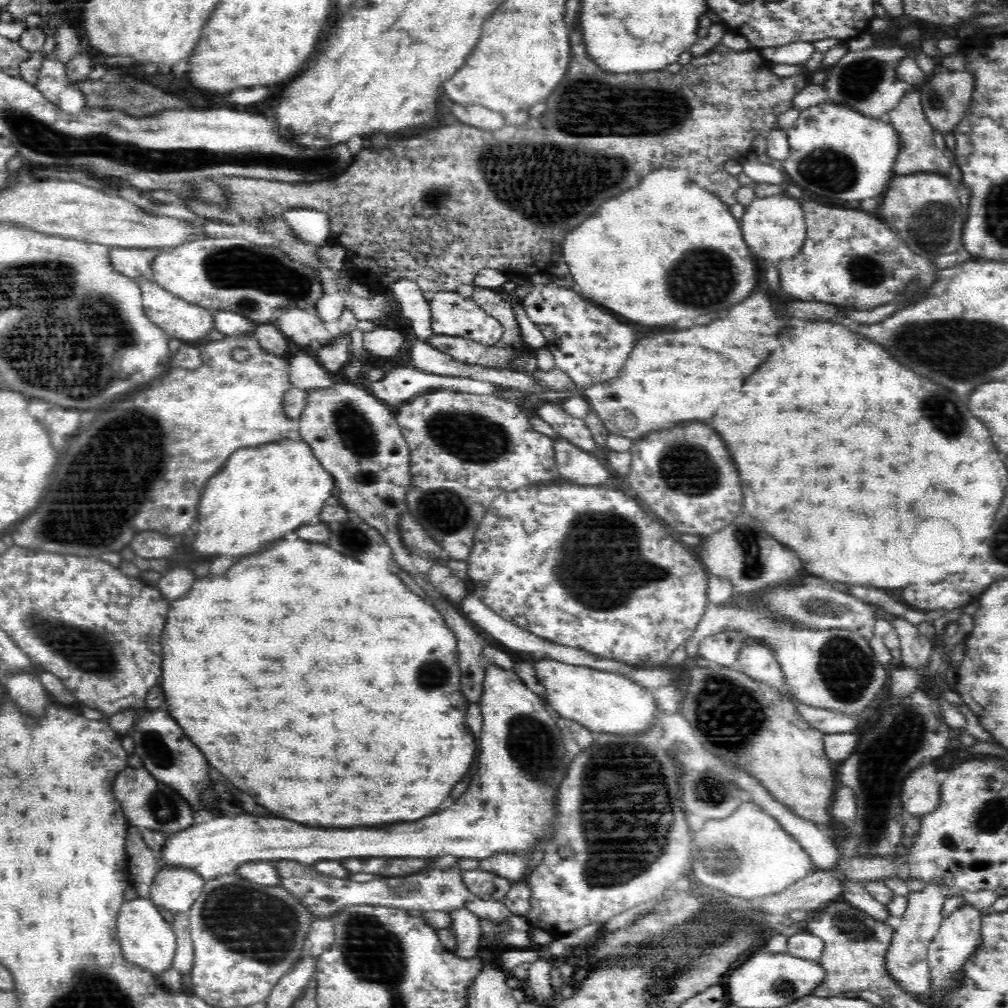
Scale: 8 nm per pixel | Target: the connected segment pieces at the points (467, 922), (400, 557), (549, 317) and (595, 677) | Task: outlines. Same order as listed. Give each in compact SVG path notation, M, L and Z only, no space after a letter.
M458 908L448 912L452 917L451 930L456 937L457 946L452 951L454 955L462 959L472 960L476 958L480 950L480 938L483 937L480 922L481 919L467 908Z
M336 380L332 388L312 388L308 391L308 402L302 410L301 418L297 420L296 435L311 446L313 454L320 464L335 478L336 496L342 505L354 511L360 520L374 527L392 550L394 560L414 578L420 576L416 566L412 564L412 556L397 532L397 519L400 514L408 513L406 496L411 488L410 450L402 435L402 430L395 419L395 411L390 412L390 406L376 400L373 394L358 388L346 380Z
M552 280L547 284L532 284L521 306L546 337L545 347L558 364L556 371L565 373L577 388L614 378L638 341L632 326L620 322L615 313L588 301L577 288L564 288Z
M542 660L534 666L536 679L546 689L546 703L549 704L560 717L576 720L590 728L592 732L610 732L610 734L642 734L652 726L653 719L656 718L656 700L652 697L649 689L640 688L637 682L632 682L630 678L622 674L612 674L612 672L600 672L600 670L590 670L586 666L572 666L556 660Z

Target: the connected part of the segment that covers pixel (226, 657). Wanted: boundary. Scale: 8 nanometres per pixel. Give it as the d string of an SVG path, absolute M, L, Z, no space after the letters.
M294 533L286 536L288 540L274 540L272 548L266 548L258 554L260 566L246 566L244 558L222 576L196 580L192 590L184 598L172 602L162 634L162 688L166 694L168 712L186 732L186 736L206 754L208 764L222 772L232 786L244 790L250 796L262 796L266 792L272 792L274 798L254 800L270 812L280 812L274 816L288 818L306 826L350 828L410 822L436 812L436 808L440 808L440 802L448 798L454 786L466 776L478 748L477 740L470 730L468 734L460 734L464 732L462 724L466 724L466 711L470 703L460 688L456 635L444 624L442 614L432 604L416 596L396 574L372 572L372 568L332 550L330 546L304 542L296 538Z

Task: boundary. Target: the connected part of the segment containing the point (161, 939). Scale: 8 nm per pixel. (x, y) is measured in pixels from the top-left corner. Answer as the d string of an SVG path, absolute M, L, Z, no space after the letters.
M134 898L121 907L117 919L118 940L123 950L123 957L128 961L152 972L160 974L173 968L177 937L168 915L162 913L148 898Z

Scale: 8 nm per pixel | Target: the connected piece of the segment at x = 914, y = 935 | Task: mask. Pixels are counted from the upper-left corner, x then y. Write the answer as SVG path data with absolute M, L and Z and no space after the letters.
M926 885L921 891L912 891L907 896L907 909L900 920L900 926L894 929L891 946L885 955L885 969L897 986L906 993L930 994L931 992L931 969L926 956L929 945L940 931L941 923L948 912L946 904L949 896L946 890L946 885Z

